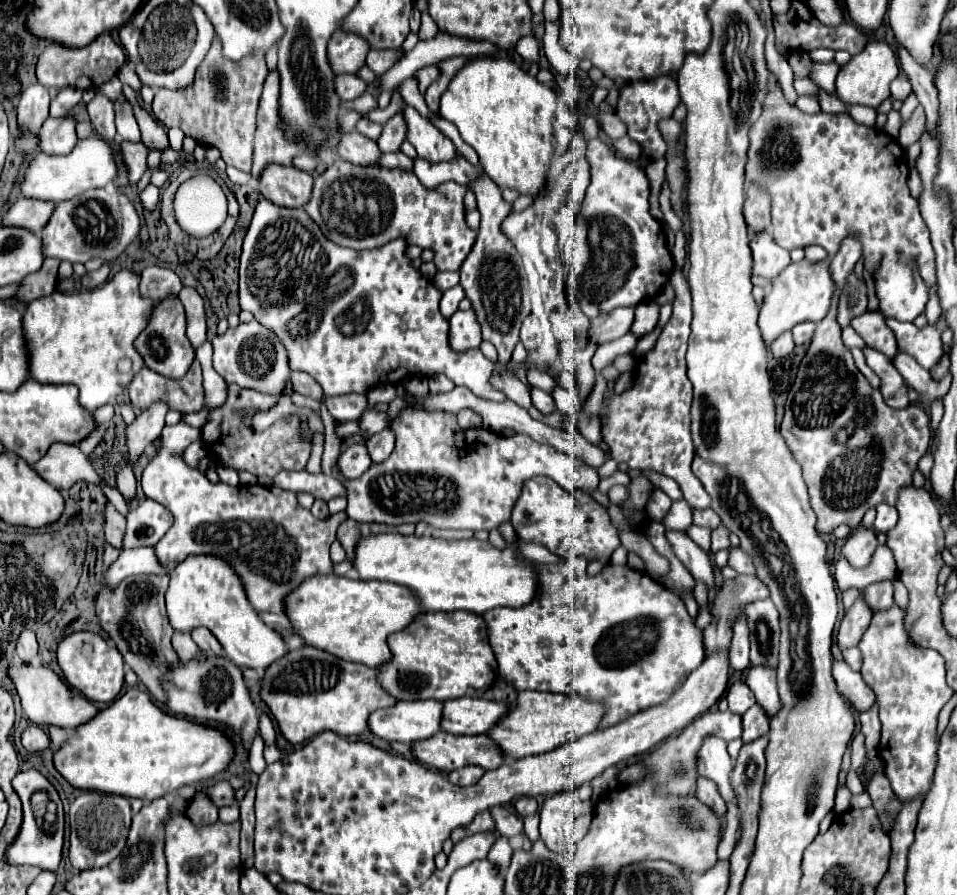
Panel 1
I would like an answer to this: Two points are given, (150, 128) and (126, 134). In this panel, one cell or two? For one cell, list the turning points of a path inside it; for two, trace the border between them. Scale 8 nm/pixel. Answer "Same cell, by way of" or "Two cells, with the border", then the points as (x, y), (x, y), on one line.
Two cells, with the border (122, 95), (127, 99), (127, 102), (129, 102), (129, 104), (132, 106), (137, 124), (140, 128), (140, 141)

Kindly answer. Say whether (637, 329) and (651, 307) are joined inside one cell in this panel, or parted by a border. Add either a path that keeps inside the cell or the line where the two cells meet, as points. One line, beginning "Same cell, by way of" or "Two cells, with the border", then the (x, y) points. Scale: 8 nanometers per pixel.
Same cell, by way of (648, 319)

